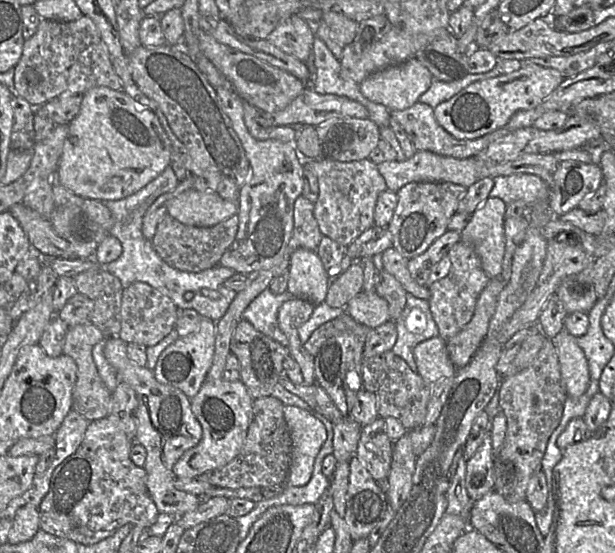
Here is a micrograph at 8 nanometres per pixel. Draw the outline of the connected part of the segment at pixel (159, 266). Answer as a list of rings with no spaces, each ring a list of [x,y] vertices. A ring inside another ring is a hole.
[[[167,166],[161,174],[159,174],[154,180],[149,182],[146,186],[144,186],[138,192],[120,200],[110,200],[104,202],[104,204],[110,209],[114,217],[114,223],[110,230],[110,235],[118,238],[122,244],[122,253],[121,255],[115,259],[113,262],[104,264],[100,267],[100,269],[94,270],[103,270],[110,272],[120,279],[122,286],[125,288],[129,287],[134,282],[145,282],[158,291],[160,291],[163,295],[168,296],[175,305],[180,309],[188,309],[192,308],[196,310],[201,318],[209,318],[215,322],[217,322],[220,318],[224,316],[231,302],[235,299],[237,292],[232,289],[228,289],[224,286],[224,282],[233,276],[236,272],[228,267],[223,267],[220,265],[216,265],[210,269],[201,272],[187,272],[178,270],[169,264],[167,264],[155,251],[151,242],[147,240],[142,233],[142,223],[143,217],[148,210],[148,208],[154,203],[154,201],[167,192],[172,191],[179,184],[179,180],[177,179],[172,167]],[[201,289],[214,290],[220,294],[218,299],[211,299],[207,296],[204,296],[199,291]]]

